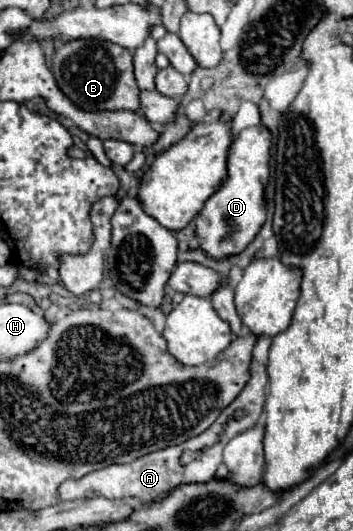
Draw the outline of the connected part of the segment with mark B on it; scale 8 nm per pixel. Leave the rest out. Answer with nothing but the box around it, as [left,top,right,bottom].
[53,39,139,111]

